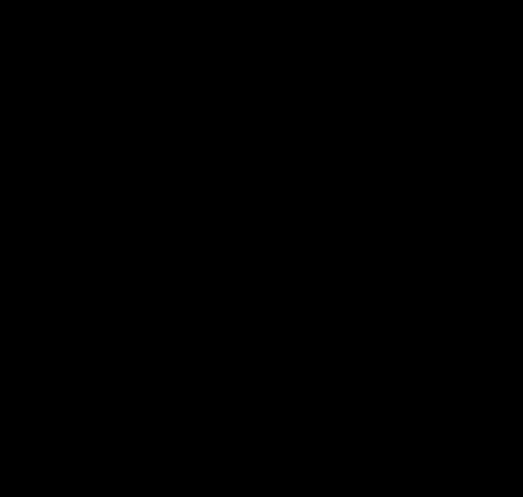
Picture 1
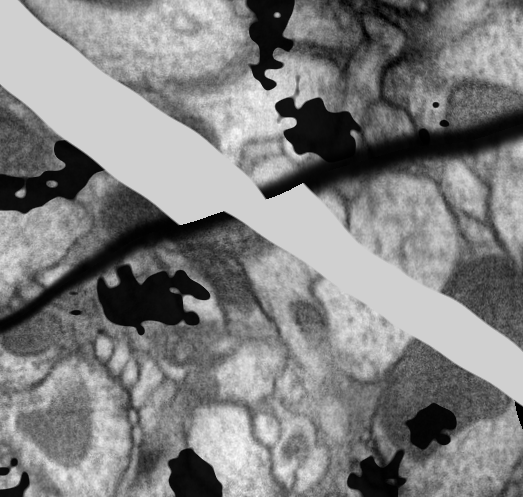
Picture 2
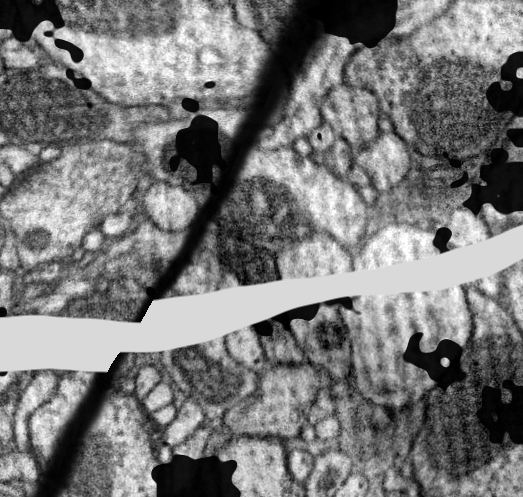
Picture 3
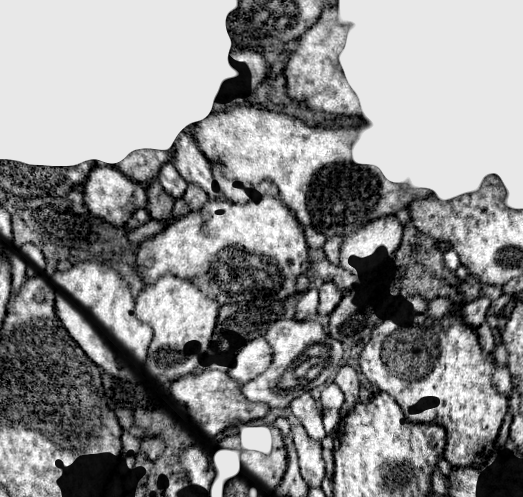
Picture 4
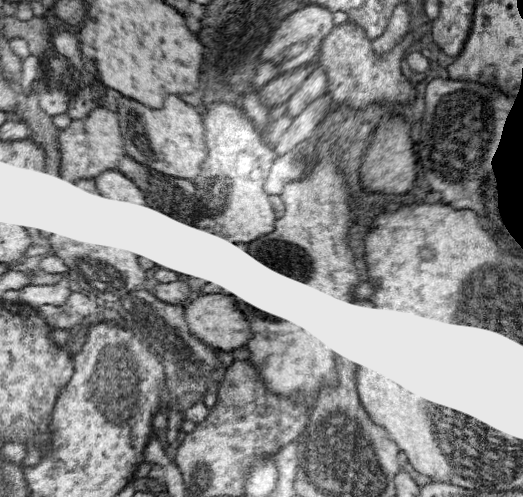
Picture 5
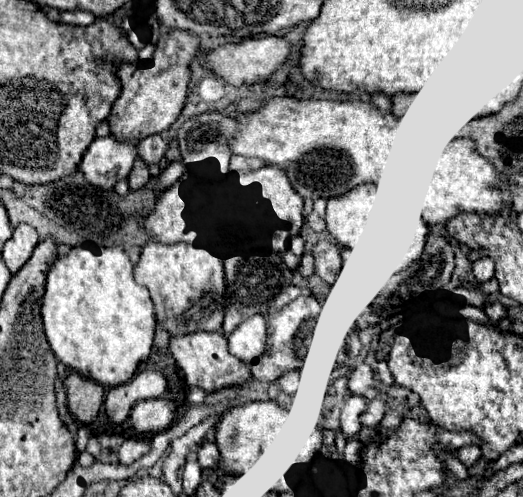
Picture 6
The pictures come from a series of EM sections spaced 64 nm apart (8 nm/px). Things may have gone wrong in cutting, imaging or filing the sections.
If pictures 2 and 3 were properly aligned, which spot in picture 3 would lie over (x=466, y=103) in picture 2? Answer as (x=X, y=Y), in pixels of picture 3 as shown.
(x=442, y=80)

